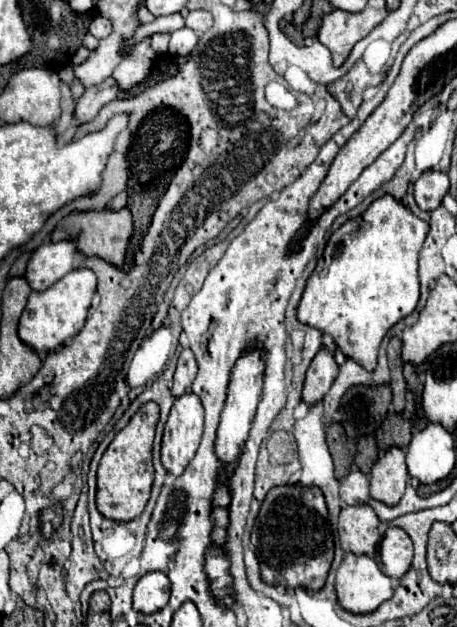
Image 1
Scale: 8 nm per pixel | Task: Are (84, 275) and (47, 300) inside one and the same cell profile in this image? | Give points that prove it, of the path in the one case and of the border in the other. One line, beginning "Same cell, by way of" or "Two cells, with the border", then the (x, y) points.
Same cell, by way of (72, 284)

